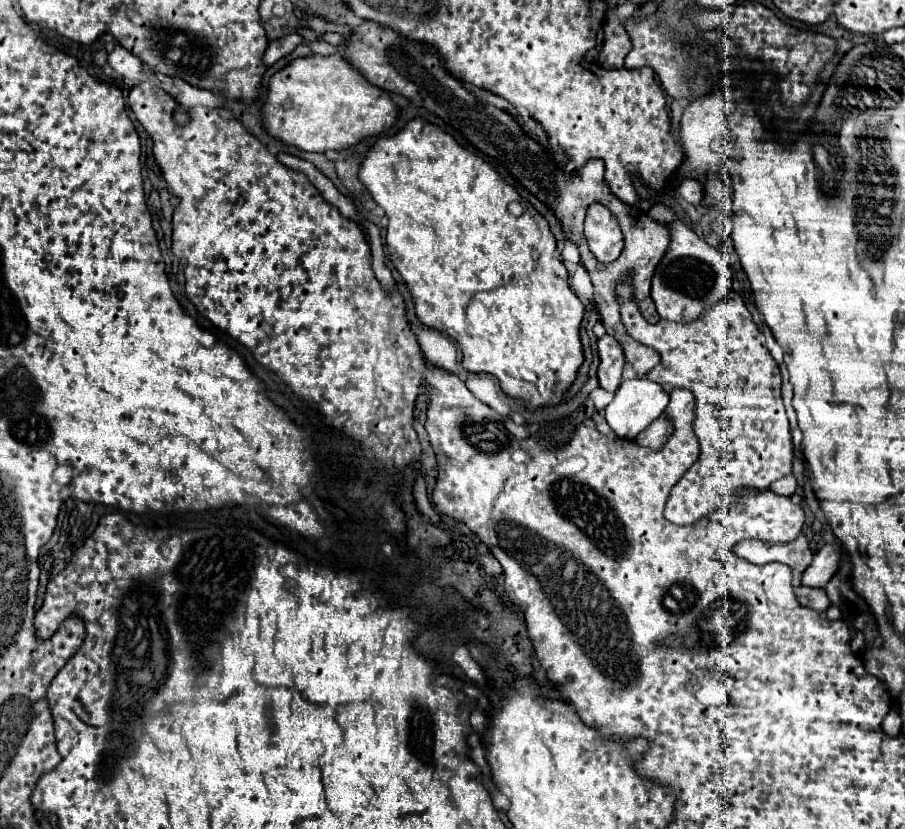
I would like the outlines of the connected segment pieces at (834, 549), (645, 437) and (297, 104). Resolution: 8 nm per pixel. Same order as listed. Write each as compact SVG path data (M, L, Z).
M841 543L837 545L825 545L813 555L811 567L801 575L801 583L807 587L825 587L829 579L839 569L839 557L841 557Z
M661 415L645 431L641 431L635 441L643 447L663 447L665 441L671 437L671 433L673 433L671 421L665 415Z
M343 51L321 57L301 57L289 63L283 71L275 73L269 83L269 95L267 101L263 103L263 119L267 131L281 139L287 145L295 145L303 151L313 151L313 153L325 153L325 151L341 151L351 145L361 143L367 137L375 137L387 129L393 127L397 121L399 109L393 103L391 95L373 83L369 83L363 73L359 73L343 55Z

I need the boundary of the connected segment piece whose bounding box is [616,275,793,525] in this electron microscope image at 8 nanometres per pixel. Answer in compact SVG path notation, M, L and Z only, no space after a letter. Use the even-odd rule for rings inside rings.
M621 277L616 292L621 307L621 321L625 323L627 333L635 341L655 349L661 355L661 363L653 367L645 377L659 383L667 393L671 393L675 387L689 389L695 395L697 403L693 429L701 443L701 455L699 461L673 487L665 505L665 517L675 525L693 525L695 521L701 521L703 517L711 515L715 507L727 507L731 493L747 487L761 491L767 489L773 481L789 475L793 461L793 445L789 433L789 419L781 399L781 373L765 345L765 337L761 337L757 325L753 323L751 313L747 311L741 295L729 291L727 299L713 305L707 313L703 313L703 317L693 323L659 321L657 325L649 325L637 309L629 277Z

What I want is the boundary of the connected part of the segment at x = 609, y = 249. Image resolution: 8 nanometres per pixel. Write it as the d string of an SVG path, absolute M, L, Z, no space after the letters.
M593 203L585 217L585 237L591 253L603 261L615 261L623 251L623 235L617 219L607 211L607 207Z

